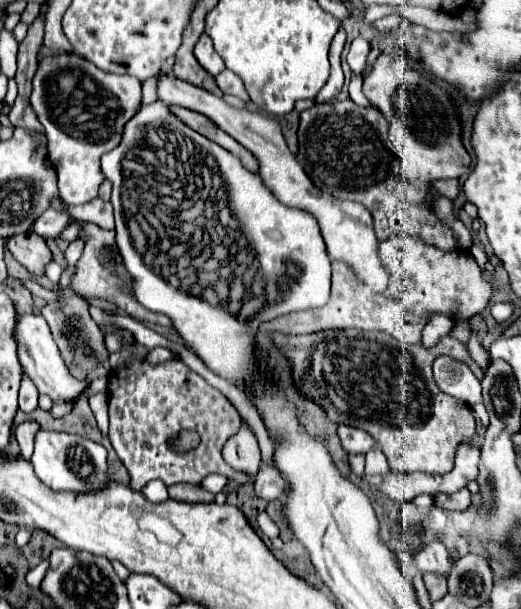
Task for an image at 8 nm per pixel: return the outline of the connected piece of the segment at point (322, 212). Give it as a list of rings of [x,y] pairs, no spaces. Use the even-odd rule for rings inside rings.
[[[160,72],[158,78],[160,78],[158,98],[162,102],[174,104],[174,106],[184,106],[188,110],[208,116],[220,130],[230,134],[234,140],[238,140],[244,148],[248,148],[256,156],[256,160],[260,164],[258,174],[262,176],[264,184],[274,192],[274,196],[282,204],[310,212],[316,218],[330,260],[338,260],[338,262],[344,262],[346,266],[350,266],[354,270],[354,274],[358,276],[358,280],[362,280],[374,292],[386,290],[390,274],[382,268],[380,258],[378,258],[378,240],[374,236],[370,212],[366,208],[362,208],[362,204],[358,204],[358,202],[338,200],[338,198],[318,190],[310,182],[310,178],[306,176],[302,166],[296,162],[294,154],[288,150],[286,140],[280,132],[280,124],[274,118],[268,118],[258,112],[250,112],[246,108],[232,108],[222,98],[218,98],[202,88],[196,88],[184,80],[178,80],[176,76],[172,76],[172,72]]]

